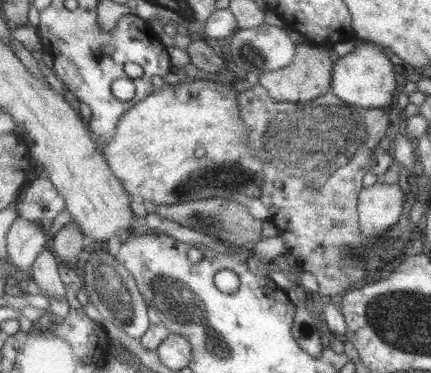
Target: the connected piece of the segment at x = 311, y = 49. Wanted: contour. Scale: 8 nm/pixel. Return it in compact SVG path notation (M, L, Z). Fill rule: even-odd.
M307 39L295 45L293 61L283 69L263 72L258 76L258 84L268 90L268 96L275 101L289 103L313 100L317 96L330 93L331 72L334 62L329 57L329 45L315 44Z

